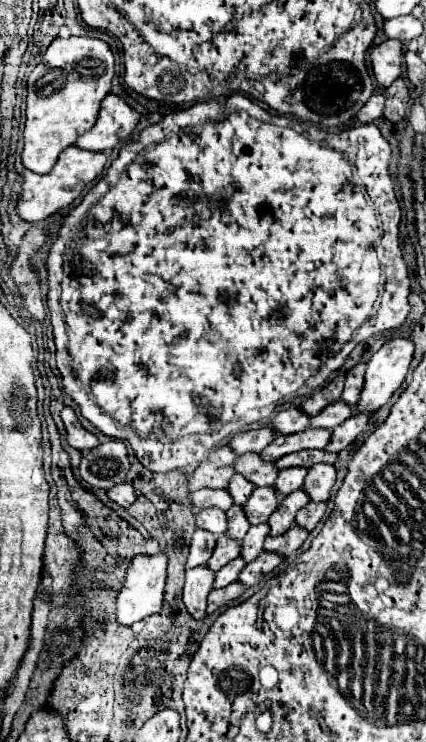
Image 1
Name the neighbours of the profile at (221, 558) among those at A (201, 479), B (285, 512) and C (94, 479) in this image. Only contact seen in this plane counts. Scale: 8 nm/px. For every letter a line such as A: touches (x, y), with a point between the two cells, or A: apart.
A: apart
B: apart
C: apart

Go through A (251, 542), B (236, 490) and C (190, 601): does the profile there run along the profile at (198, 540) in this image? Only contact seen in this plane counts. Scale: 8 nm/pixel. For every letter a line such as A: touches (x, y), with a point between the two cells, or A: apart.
A: apart
B: apart
C: touches (195, 566)

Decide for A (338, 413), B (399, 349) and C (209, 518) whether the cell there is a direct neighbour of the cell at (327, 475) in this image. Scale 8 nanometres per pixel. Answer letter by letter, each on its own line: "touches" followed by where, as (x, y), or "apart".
A: apart
B: apart
C: apart

